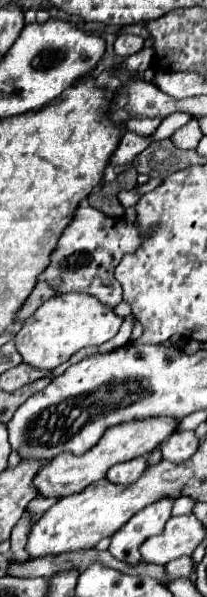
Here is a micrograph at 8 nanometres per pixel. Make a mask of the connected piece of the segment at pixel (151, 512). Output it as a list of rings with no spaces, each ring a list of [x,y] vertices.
[[[162,497],[138,511],[128,523],[124,523],[124,527],[120,527],[120,531],[116,531],[116,535],[112,535],[108,551],[120,561],[142,563],[142,557],[138,553],[140,543],[144,543],[144,539],[152,535],[158,535],[158,531],[164,529],[164,523],[170,519],[172,507],[174,499]]]

